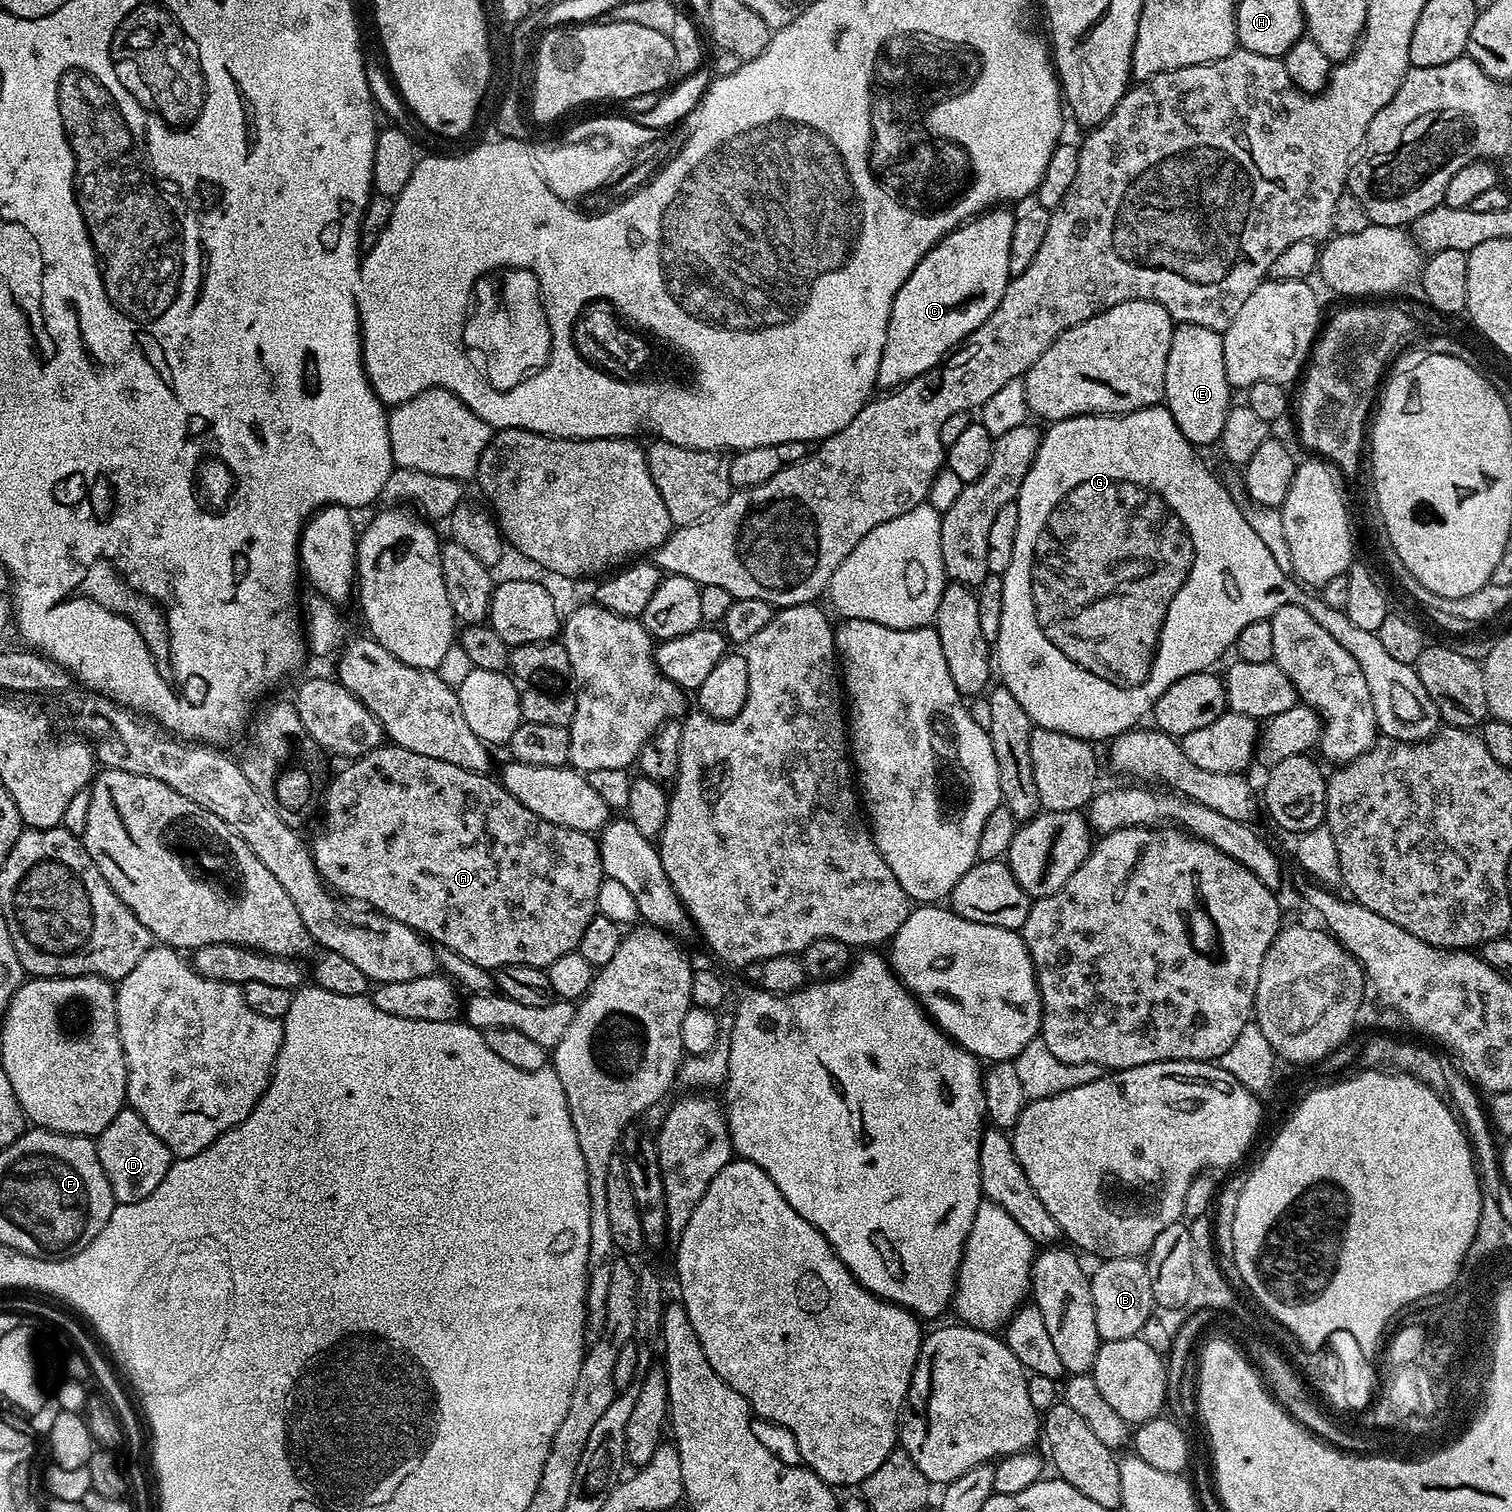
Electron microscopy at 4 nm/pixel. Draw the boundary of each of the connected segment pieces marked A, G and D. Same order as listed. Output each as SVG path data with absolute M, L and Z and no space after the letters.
M385 742L385 743L383 743L383 744L381 744L381 745L380 745L380 747L378 747L378 748L371 748L371 749L370 749L370 751L368 751L368 752L365 752L365 753L364 753L364 755L362 755L362 756L357 756L357 757L355 757L355 759L353 759L353 760L352 760L352 761L351 761L351 762L348 762L348 763L345 763L345 764L348 764L348 765L346 765L346 766L345 766L345 768L344 768L344 769L342 769L342 770L341 770L341 772L340 772L340 773L338 773L338 774L337 774L337 776L336 776L336 781L334 781L334 782L333 782L333 784L332 784L332 785L330 785L330 786L329 786L329 788L328 788L328 794L327 794L327 795L326 795L326 796L325 796L325 798L324 798L324 795L323 795L323 798L322 798L322 804L323 804L323 800L324 800L324 816L325 816L325 820L324 820L324 825L322 825L322 826L321 826L321 828L320 828L320 829L318 829L318 830L317 830L317 832L316 832L316 837L314 837L314 838L313 838L313 840L310 840L310 851L311 851L311 853L312 853L312 857L313 857L313 858L314 858L314 862L315 862L315 863L316 863L316 869L318 869L318 870L319 870L319 872L320 872L320 877L322 877L322 878L323 878L323 880L324 880L324 883L325 883L325 884L327 884L327 885L328 885L328 887L329 887L329 888L331 888L331 889L332 889L332 891L333 891L333 892L335 892L335 893L337 893L337 894L339 894L339 895L340 895L340 896L341 896L341 897L344 897L344 898L351 898L351 899L352 899L352 900L353 900L353 901L356 901L356 902L359 902L359 903L362 903L362 904L367 904L367 905L368 905L368 907L369 907L369 908L375 908L375 909L376 909L376 911L378 911L378 912L381 912L381 913L382 913L382 914L386 914L386 915L387 915L387 916L389 916L389 917L390 917L390 918L394 918L394 919L395 919L395 920L397 920L397 921L398 921L398 922L402 922L402 923L403 923L403 924L405 924L405 925L406 925L406 926L410 926L410 927L411 927L411 928L412 928L412 929L414 929L414 931L416 931L416 932L418 932L418 933L421 933L421 934L423 934L423 935L424 935L424 936L425 936L425 937L427 937L427 939L428 939L428 940L429 940L429 941L431 941L431 943L432 943L432 944L433 944L433 945L436 945L436 946L443 946L443 947L445 947L445 948L449 948L449 949L450 949L450 950L454 950L454 951L455 951L455 952L457 952L457 953L458 953L458 954L462 954L462 958L470 958L470 962L474 962L474 966L482 966L482 967L483 967L483 968L486 968L486 969L489 969L489 970L495 970L495 969L497 969L497 968L505 968L505 966L506 966L506 965L507 965L507 964L525 964L525 965L526 965L526 966L534 966L534 967L535 967L535 968L543 968L543 969L545 969L545 970L546 970L546 969L547 969L547 968L548 968L548 967L550 967L550 965L552 965L552 964L553 964L553 963L554 963L554 962L555 962L555 961L556 961L556 960L557 960L557 959L558 959L558 958L562 958L562 954L570 954L570 953L571 953L571 952L574 952L574 951L577 951L577 949L579 949L579 947L580 947L580 943L581 943L581 942L582 942L582 934L586 934L586 926L590 926L590 922L591 922L591 921L592 921L592 920L593 920L593 919L594 919L594 918L595 918L595 916L596 916L596 915L598 915L598 890L599 890L599 889L600 889L600 887L601 887L601 886L602 886L602 882L603 882L603 881L604 881L604 880L605 880L605 879L606 879L606 877L605 877L605 874L604 874L604 867L603 867L603 866L602 866L602 858L601 858L601 857L600 857L600 846L599 846L599 843L598 843L598 840L597 840L597 837L596 837L596 836L595 836L595 835L592 835L592 834L589 834L589 833L586 833L586 832L583 832L583 831L582 831L582 830L570 830L570 829L569 829L569 828L567 828L567 827L566 827L566 826L554 826L554 822L546 822L546 818L538 818L538 814L534 814L534 810L526 810L526 806L522 806L522 802L518 802L518 798L514 798L514 794L510 794L510 793L509 793L509 792L507 792L507 791L506 791L506 789L504 789L504 786L503 786L503 784L501 784L501 783L500 783L500 781L499 781L499 779L496 779L496 778L493 778L493 777L492 777L492 780L491 780L491 778L490 778L490 777L491 777L491 775L488 775L488 774L485 774L485 773L482 773L482 772L467 772L467 771L466 771L466 770L462 770L462 766L454 766L454 762L442 762L442 761L441 761L441 760L439 760L439 759L438 759L438 758L426 758L426 754L414 754L414 750L406 750L406 749L405 749L405 748L403 748L403 747L402 747L402 746L398 746L398 745L397 745L397 744L394 744L394 743L391 743L391 742Z
M1167 406L1143 408L1137 412L1125 412L1123 416L1068 416L1064 420L1049 423L1043 429L1038 454L1034 458L1034 462L1022 482L1020 493L1016 495L1014 501L1018 506L1018 534L1014 538L1014 558L1010 558L1007 575L1009 577L1013 576L1016 580L1021 580L1021 584L1005 582L1002 586L1002 618L994 633L994 664L998 669L998 676L1000 672L1001 678L1004 679L1001 680L1003 687L1008 688L1010 694L1014 694L1014 698L1018 698L1018 703L1022 706L1022 710L1026 710L1026 714L1032 719L1035 727L1060 731L1062 734L1072 735L1076 739L1089 742L1097 742L1096 740L1111 741L1123 732L1135 729L1143 721L1140 719L1143 716L1145 719L1151 713L1152 707L1158 702L1158 698L1162 698L1162 694L1166 694L1166 690L1175 680L1186 678L1186 674L1209 671L1213 667L1212 663L1227 648L1229 651L1235 645L1238 634L1242 634L1242 630L1246 626L1250 626L1250 622L1271 618L1276 613L1276 609L1280 604L1279 599L1276 600L1276 592L1283 590L1286 573L1278 566L1278 562L1274 562L1270 550L1266 550L1266 542L1262 542L1262 538L1258 538L1258 534L1254 534L1254 526L1250 526L1250 522L1246 522L1239 504L1236 503L1226 484L1223 484L1204 465L1203 458L1196 452L1199 452L1197 445L1191 444L1182 434L1182 430L1178 430L1178 422L1174 422L1174 414L1170 414Z
M125 1106L95 1137L98 1150L98 1162L102 1162L102 1170L106 1170L106 1178L110 1182L110 1190L114 1194L117 1204L142 1202L158 1190L162 1178L166 1178L166 1170L170 1170L174 1159L172 1151L142 1122L142 1118L132 1108Z

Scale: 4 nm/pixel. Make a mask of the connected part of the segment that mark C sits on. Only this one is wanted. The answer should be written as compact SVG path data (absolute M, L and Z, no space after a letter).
M1004 206L993 207L946 234L924 255L922 262L914 266L910 278L902 282L890 310L886 346L882 350L882 362L878 362L877 389L899 388L915 376L932 371L957 345L967 340L971 332L978 330L978 326L982 326L990 314L994 314L998 302L1002 302L1002 294L1010 279L1010 234L1013 230L1013 213Z

